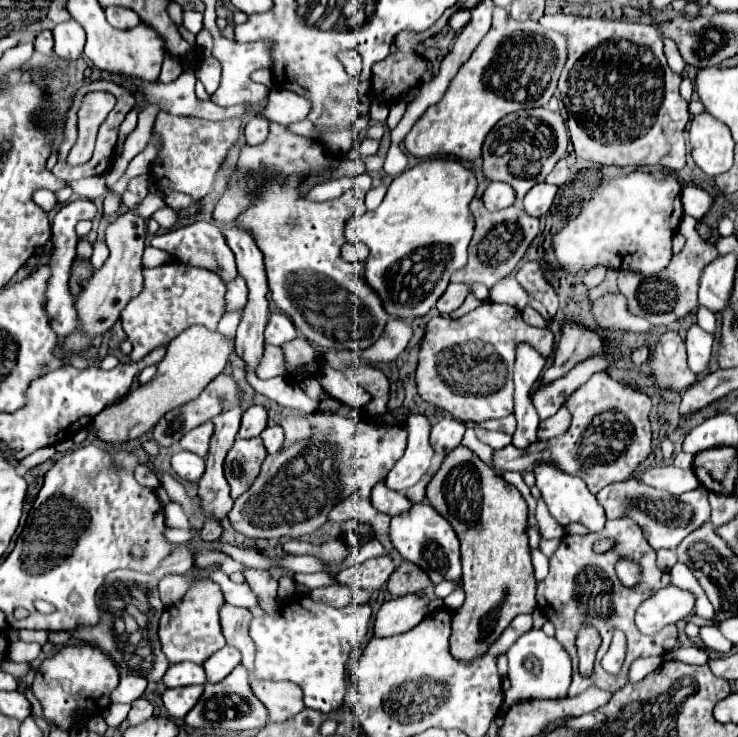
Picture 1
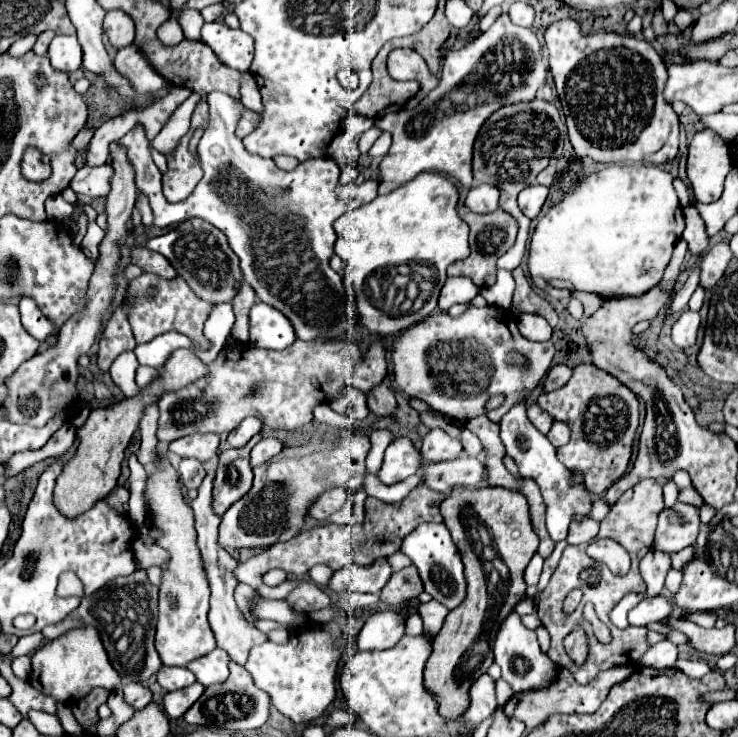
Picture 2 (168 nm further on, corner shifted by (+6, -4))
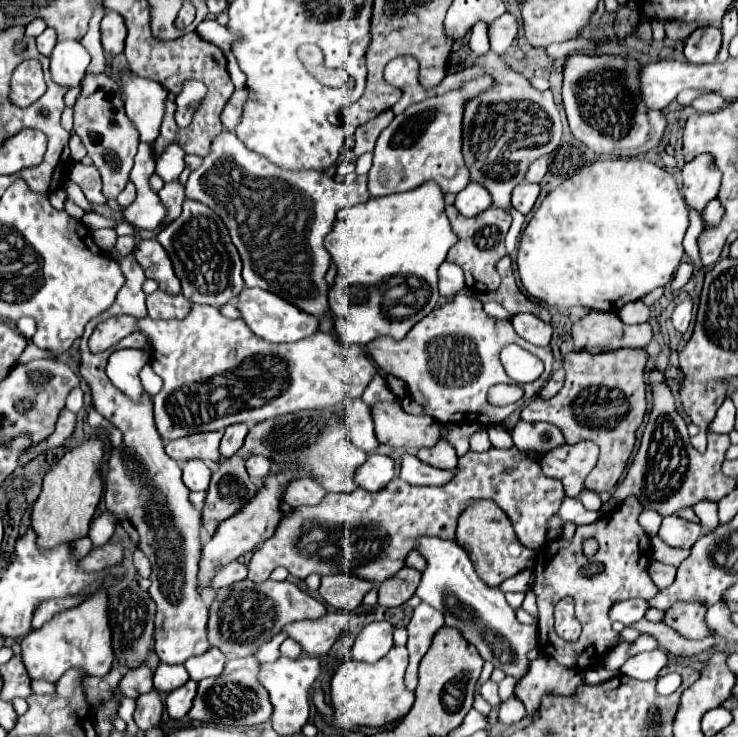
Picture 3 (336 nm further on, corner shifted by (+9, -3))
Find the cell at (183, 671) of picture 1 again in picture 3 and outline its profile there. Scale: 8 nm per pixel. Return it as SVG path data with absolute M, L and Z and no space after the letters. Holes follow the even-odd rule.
M159 664L155 670L155 688L159 692L173 692L175 688L183 686L189 680L189 674L185 666L169 666L169 664Z

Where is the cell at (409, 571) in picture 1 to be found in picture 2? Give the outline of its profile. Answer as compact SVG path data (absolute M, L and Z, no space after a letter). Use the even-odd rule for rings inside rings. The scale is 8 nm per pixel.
M410 565L398 573L392 573L390 581L386 583L386 587L380 593L380 599L386 605L402 605L402 603L418 597L422 591L424 589L422 589L420 575L418 575L416 567Z

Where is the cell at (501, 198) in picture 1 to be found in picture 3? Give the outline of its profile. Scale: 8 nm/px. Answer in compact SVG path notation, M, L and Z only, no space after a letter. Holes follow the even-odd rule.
M469 182L461 192L459 192L459 200L455 198L455 208L463 214L463 216L477 216L483 210L487 210L491 206L491 198L489 192L483 186L477 186L477 182Z

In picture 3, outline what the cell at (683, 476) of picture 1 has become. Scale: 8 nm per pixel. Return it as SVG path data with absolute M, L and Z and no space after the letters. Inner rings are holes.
M627 498L621 508L603 514L603 518L595 520L593 524L577 526L571 540L555 538L541 546L533 566L533 592L537 596L539 608L539 650L545 656L555 658L559 664L573 670L595 666L607 652L615 648L615 640L619 636L611 628L607 604L615 604L625 598L653 598L657 594L657 586L647 574L651 562L651 542L637 522L641 510L643 508L637 498ZM589 536L595 536L599 542L599 550L591 558L587 558L581 550L581 542ZM565 596L571 596L575 600L577 618L583 624L583 632L577 642L561 640L553 628L555 602Z

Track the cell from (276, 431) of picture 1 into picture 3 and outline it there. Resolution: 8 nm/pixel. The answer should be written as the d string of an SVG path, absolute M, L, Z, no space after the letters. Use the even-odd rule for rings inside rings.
M251 456L247 460L247 472L253 480L261 480L271 472L271 462L265 456Z

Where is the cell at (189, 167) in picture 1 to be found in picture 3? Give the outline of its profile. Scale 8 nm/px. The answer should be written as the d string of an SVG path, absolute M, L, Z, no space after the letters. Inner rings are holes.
M179 180L169 182L169 184L165 184L161 188L159 198L161 198L161 202L163 202L165 210L167 210L165 224L163 224L163 226L167 226L169 222L173 222L175 218L179 218L179 214L181 214L181 204L185 200L185 188L179 184Z

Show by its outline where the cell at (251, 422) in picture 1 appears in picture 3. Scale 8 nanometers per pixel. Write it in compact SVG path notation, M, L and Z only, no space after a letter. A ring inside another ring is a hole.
M233 424L225 430L225 436L221 440L221 456L223 458L231 458L241 446L243 446L243 440L249 432L249 426L247 424Z

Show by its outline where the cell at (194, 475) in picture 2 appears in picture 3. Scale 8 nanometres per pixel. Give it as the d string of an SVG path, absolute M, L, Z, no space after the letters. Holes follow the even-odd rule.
M201 460L181 462L181 470L183 470L183 482L189 490L207 490L211 470Z

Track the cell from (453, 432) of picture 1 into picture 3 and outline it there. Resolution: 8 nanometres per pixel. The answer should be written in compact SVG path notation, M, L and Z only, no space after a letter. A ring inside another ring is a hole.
M439 440L433 448L421 448L417 452L417 458L429 466L441 468L441 470L453 470L457 466L457 454L449 442Z

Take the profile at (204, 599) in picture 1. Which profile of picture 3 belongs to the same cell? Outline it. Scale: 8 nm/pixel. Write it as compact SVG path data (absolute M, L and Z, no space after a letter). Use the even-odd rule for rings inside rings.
M133 252L119 258L119 266L125 276L125 284L121 286L109 310L87 322L79 344L79 372L91 388L95 410L123 432L123 444L119 448L113 448L107 458L103 498L107 510L117 516L117 522L121 522L131 542L137 548L141 548L141 552L145 552L153 566L153 586L149 594L157 604L155 652L165 664L183 664L187 658L205 654L209 650L209 608L197 590L197 570L201 556L201 514L193 508L189 500L189 488L181 480L179 464L173 458L169 458L163 448L163 440L153 422L151 396L145 392L145 398L141 398L141 402L133 402L131 398L125 398L125 394L121 394L121 390L117 390L105 374L105 364L111 352L115 352L117 348L143 348L147 336L141 332L133 332L121 342L117 342L111 350L105 350L101 354L91 354L88 347L89 337L99 322L117 314L131 314L135 318L147 316L143 292L143 282L147 280L147 276L143 268L135 262Z

